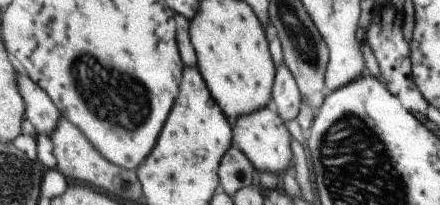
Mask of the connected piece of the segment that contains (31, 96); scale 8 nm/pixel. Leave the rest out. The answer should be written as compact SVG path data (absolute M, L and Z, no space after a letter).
M22 69L17 70L21 82L21 92L24 96L27 112L26 117L33 123L33 131L46 134L52 138L62 114L52 101L52 98Z

